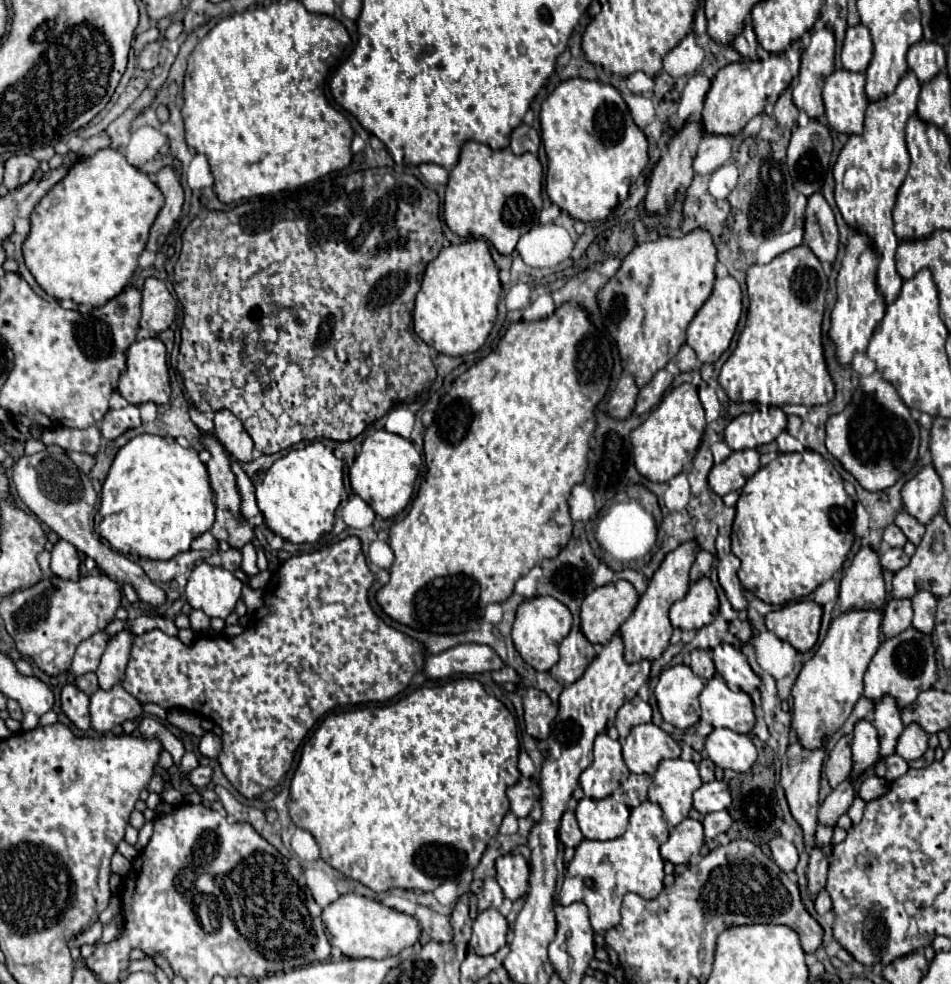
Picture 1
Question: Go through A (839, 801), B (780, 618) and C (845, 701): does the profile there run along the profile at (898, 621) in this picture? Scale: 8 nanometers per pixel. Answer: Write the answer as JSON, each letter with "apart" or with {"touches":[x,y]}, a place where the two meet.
{"A":"apart","B":"apart","C":{"touches":[881,623]}}

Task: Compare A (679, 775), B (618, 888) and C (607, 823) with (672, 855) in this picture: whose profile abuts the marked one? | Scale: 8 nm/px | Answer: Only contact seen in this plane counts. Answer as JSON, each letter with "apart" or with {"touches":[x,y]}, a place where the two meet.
{"A":{"touches":[679,823]},"B":{"touches":[662,844]},"C":"apart"}

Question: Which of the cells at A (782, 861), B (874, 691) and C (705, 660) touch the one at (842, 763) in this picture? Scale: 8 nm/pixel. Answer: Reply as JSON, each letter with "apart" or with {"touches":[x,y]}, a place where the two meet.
{"A":"apart","B":"apart","C":"apart"}

